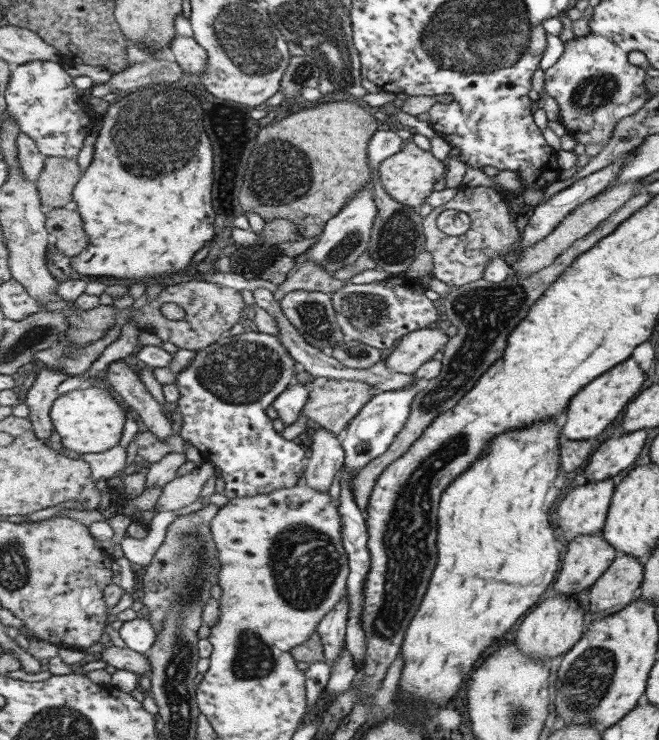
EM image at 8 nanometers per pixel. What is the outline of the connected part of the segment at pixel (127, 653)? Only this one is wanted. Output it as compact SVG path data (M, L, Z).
M104 646L99 658L116 670L133 672L138 678L151 674L151 665L149 665L148 659L127 647Z

